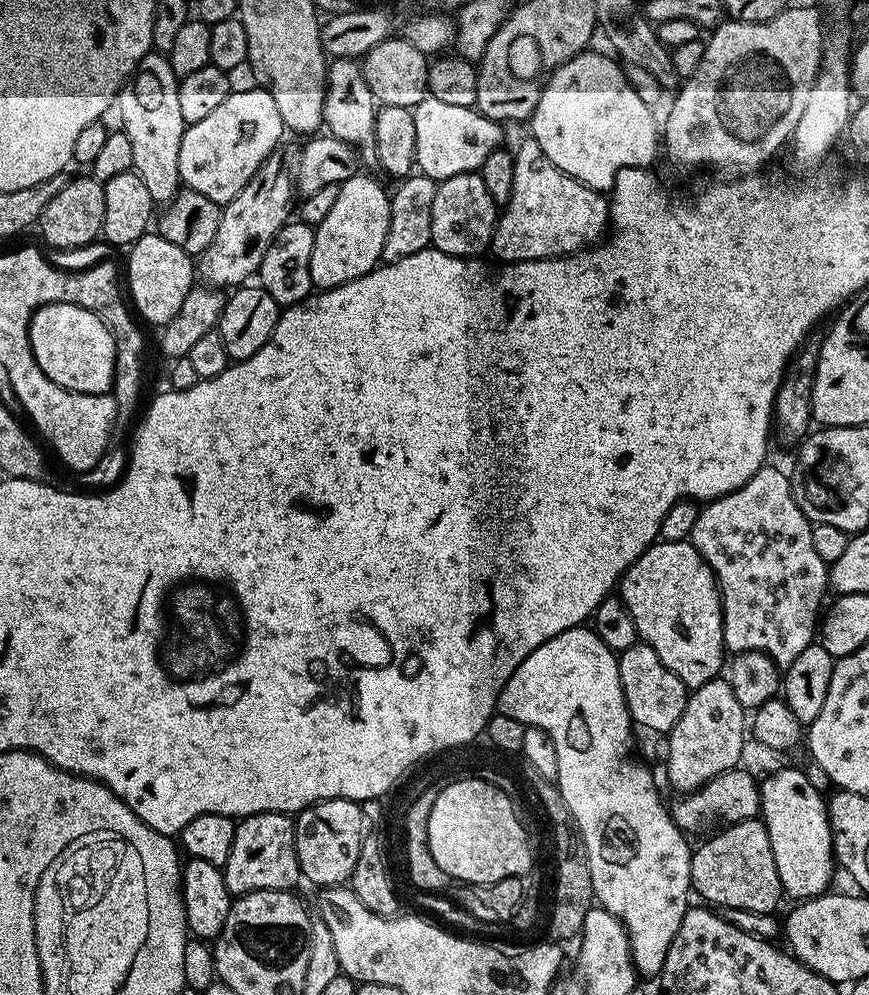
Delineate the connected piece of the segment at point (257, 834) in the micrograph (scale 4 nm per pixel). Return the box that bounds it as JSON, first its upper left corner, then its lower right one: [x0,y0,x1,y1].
[222,812,302,897]

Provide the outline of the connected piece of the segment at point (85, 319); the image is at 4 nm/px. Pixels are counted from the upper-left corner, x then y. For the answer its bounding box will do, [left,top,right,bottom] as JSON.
[28,304,116,396]

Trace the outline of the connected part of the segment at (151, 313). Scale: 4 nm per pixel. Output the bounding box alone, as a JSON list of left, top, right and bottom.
[126,234,194,326]

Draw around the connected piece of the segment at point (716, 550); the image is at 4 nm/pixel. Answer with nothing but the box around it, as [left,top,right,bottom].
[690,466,830,668]

